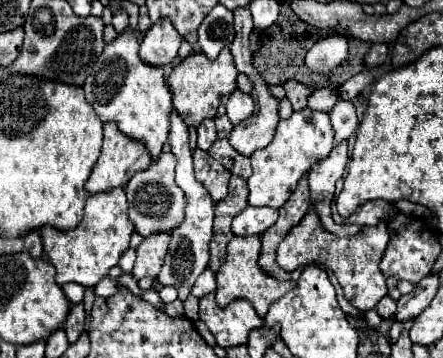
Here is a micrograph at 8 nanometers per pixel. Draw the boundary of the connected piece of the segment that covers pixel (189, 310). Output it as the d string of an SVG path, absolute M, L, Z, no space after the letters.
M190 295L184 301L184 316L191 321L197 321L199 319L199 299Z

